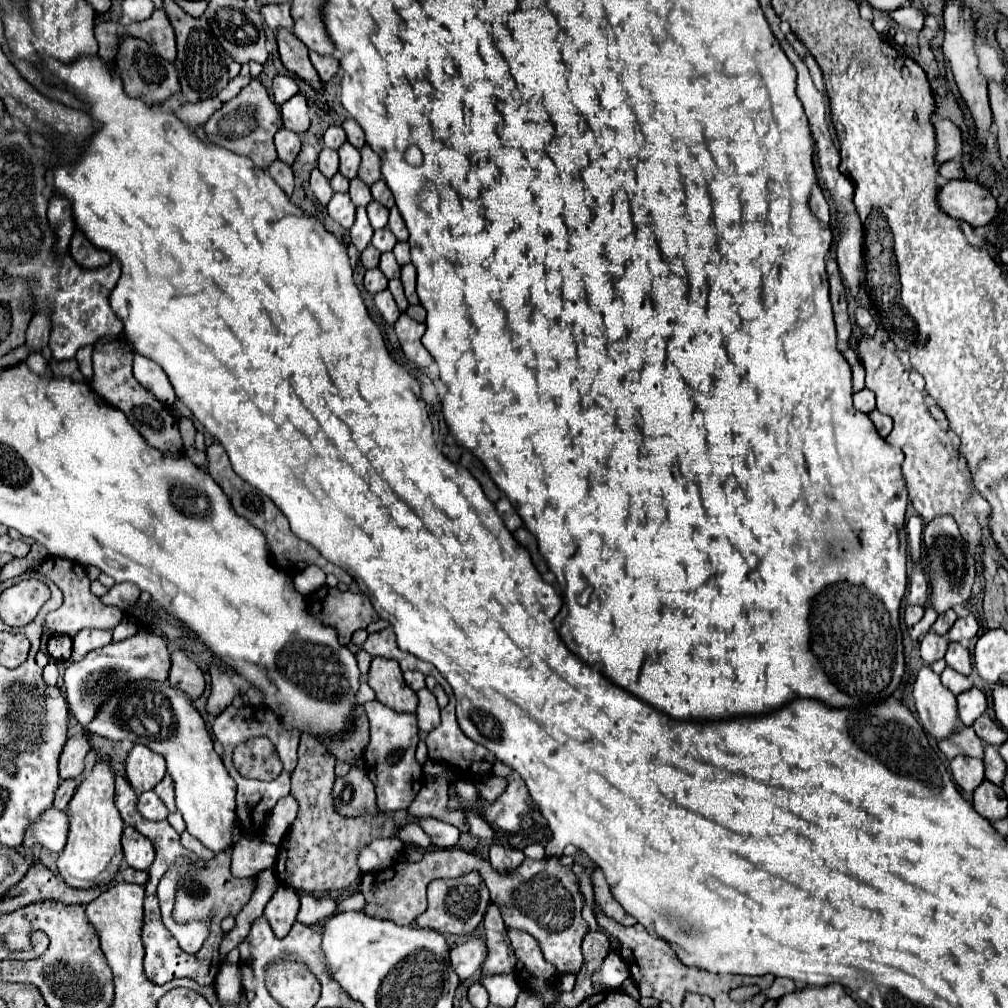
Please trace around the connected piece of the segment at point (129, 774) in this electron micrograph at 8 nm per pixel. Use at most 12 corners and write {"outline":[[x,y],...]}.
{"outline":[[142,745],[126,759],[126,779],[138,795],[166,775],[162,755]]}

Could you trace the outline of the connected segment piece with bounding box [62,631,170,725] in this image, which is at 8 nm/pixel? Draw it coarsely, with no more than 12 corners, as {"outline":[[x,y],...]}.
{"outline":[[162,637],[90,651],[64,671],[70,713],[88,725],[120,681],[166,681]]}

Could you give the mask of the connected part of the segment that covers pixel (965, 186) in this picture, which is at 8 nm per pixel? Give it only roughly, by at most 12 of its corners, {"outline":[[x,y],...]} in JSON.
{"outline":[[966,179],[944,183],[938,205],[982,227],[996,217],[992,193]]}

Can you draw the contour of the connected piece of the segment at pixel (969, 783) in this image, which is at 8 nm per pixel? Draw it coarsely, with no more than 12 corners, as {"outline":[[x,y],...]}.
{"outline":[[960,755],[950,761],[956,785],[964,793],[984,781],[984,763]]}

